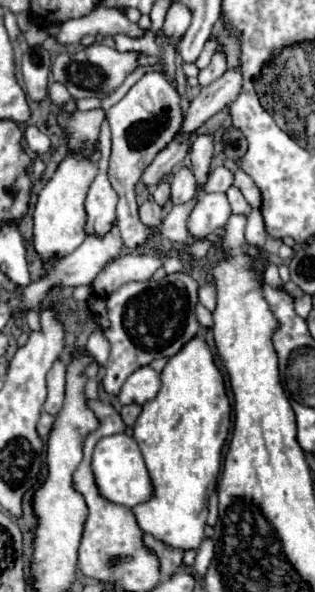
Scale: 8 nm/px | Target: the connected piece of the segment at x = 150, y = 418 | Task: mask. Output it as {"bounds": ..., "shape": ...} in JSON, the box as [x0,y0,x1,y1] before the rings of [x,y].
{"bounds":[133,337,231,549],"shape":[[[193,337],[177,355],[173,355],[163,373],[161,373],[161,389],[157,397],[143,405],[143,411],[133,427],[133,439],[137,441],[149,477],[153,481],[153,497],[141,505],[133,507],[133,515],[137,517],[139,527],[153,535],[155,539],[177,547],[177,549],[197,549],[201,545],[201,539],[205,537],[203,527],[203,509],[207,505],[209,487],[217,481],[219,467],[221,467],[221,449],[227,439],[229,427],[231,427],[231,405],[225,395],[223,387],[223,375],[219,373],[217,365],[213,363],[213,353],[209,351],[203,337]]]}

